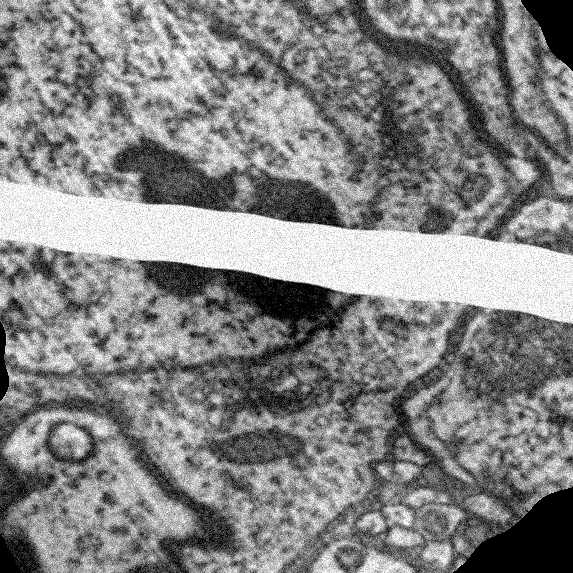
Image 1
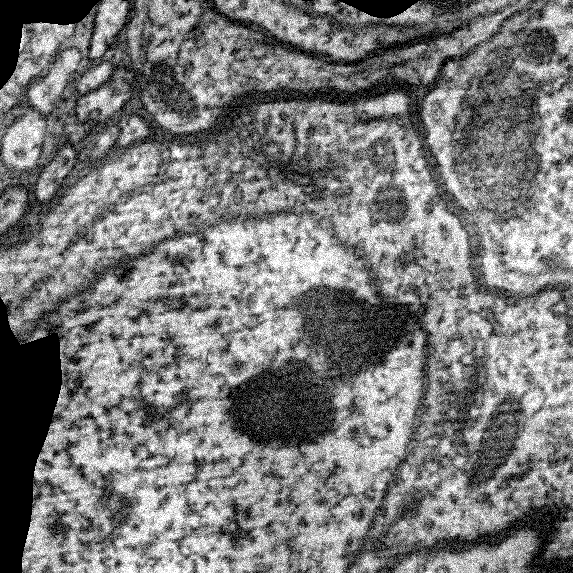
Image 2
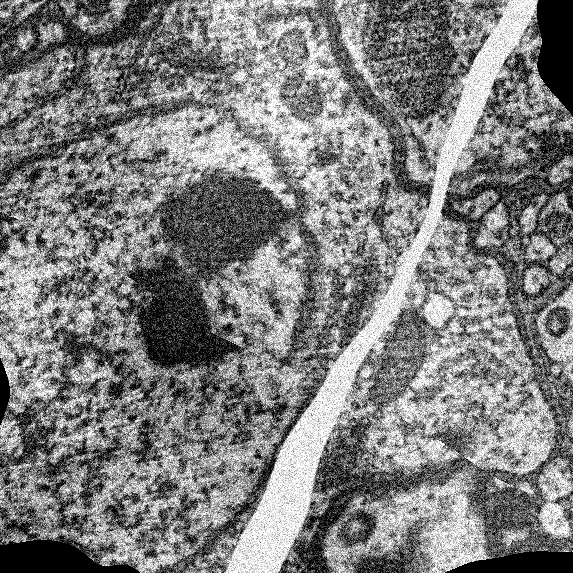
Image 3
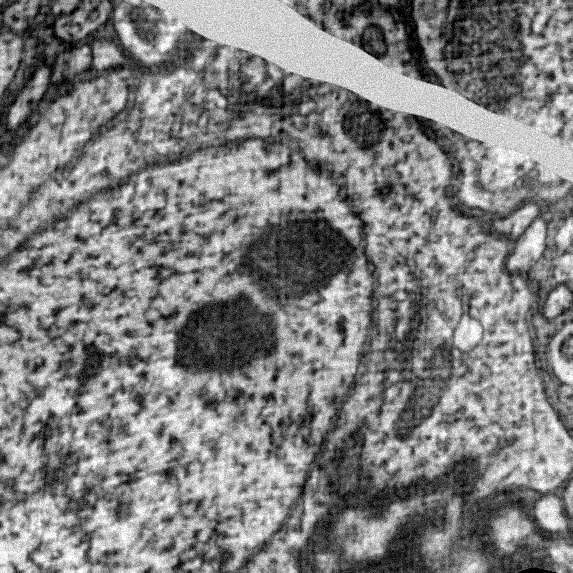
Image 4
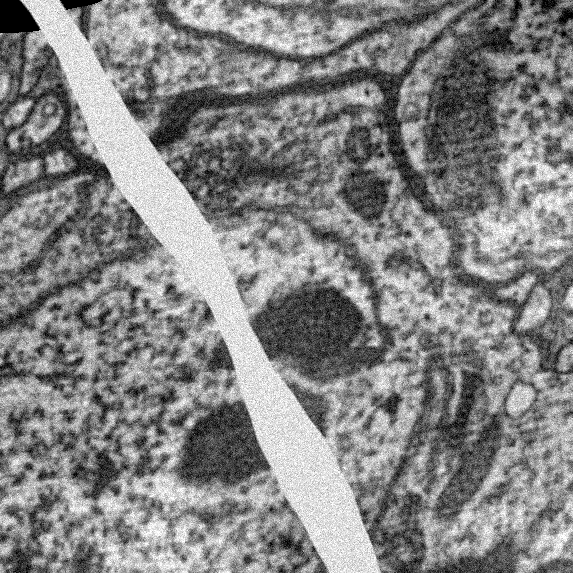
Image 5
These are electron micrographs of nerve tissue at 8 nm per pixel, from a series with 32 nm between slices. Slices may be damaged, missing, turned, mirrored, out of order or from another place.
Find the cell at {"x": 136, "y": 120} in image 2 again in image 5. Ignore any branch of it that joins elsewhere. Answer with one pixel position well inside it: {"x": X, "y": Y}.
{"x": 58, "y": 163}

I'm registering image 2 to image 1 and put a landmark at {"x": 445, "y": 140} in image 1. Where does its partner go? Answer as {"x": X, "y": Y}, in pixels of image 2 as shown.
{"x": 336, "y": 134}

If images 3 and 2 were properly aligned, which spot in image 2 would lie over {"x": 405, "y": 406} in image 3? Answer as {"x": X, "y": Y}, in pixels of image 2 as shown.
{"x": 494, "y": 494}

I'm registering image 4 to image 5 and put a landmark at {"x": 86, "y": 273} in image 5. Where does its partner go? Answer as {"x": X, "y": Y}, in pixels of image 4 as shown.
{"x": 125, "y": 175}

